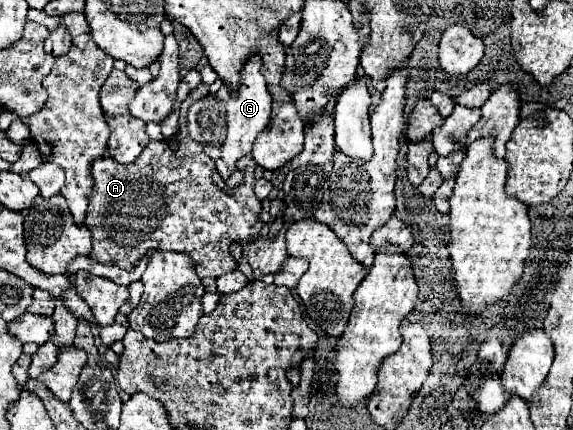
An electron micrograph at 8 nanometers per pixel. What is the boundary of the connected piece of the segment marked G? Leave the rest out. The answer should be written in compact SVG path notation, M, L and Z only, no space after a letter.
M258 54L250 56L242 66L238 90L230 90L226 84L222 84L216 94L206 94L190 106L188 134L200 142L204 152L216 162L216 170L222 178L228 178L236 170L236 160L252 150L256 136L270 124L272 98L260 68L262 58Z

